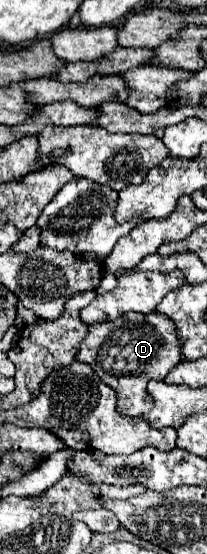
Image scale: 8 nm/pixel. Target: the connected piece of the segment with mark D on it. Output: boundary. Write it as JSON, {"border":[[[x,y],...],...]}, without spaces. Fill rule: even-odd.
{"border":[[[128,312],[110,322],[90,324],[88,336],[80,342],[74,360],[90,364],[100,380],[116,392],[118,408],[124,416],[142,416],[142,412],[152,408],[150,396],[146,394],[148,380],[162,380],[174,366],[180,364],[182,356],[178,334],[168,316],[158,312],[146,316]]]}

